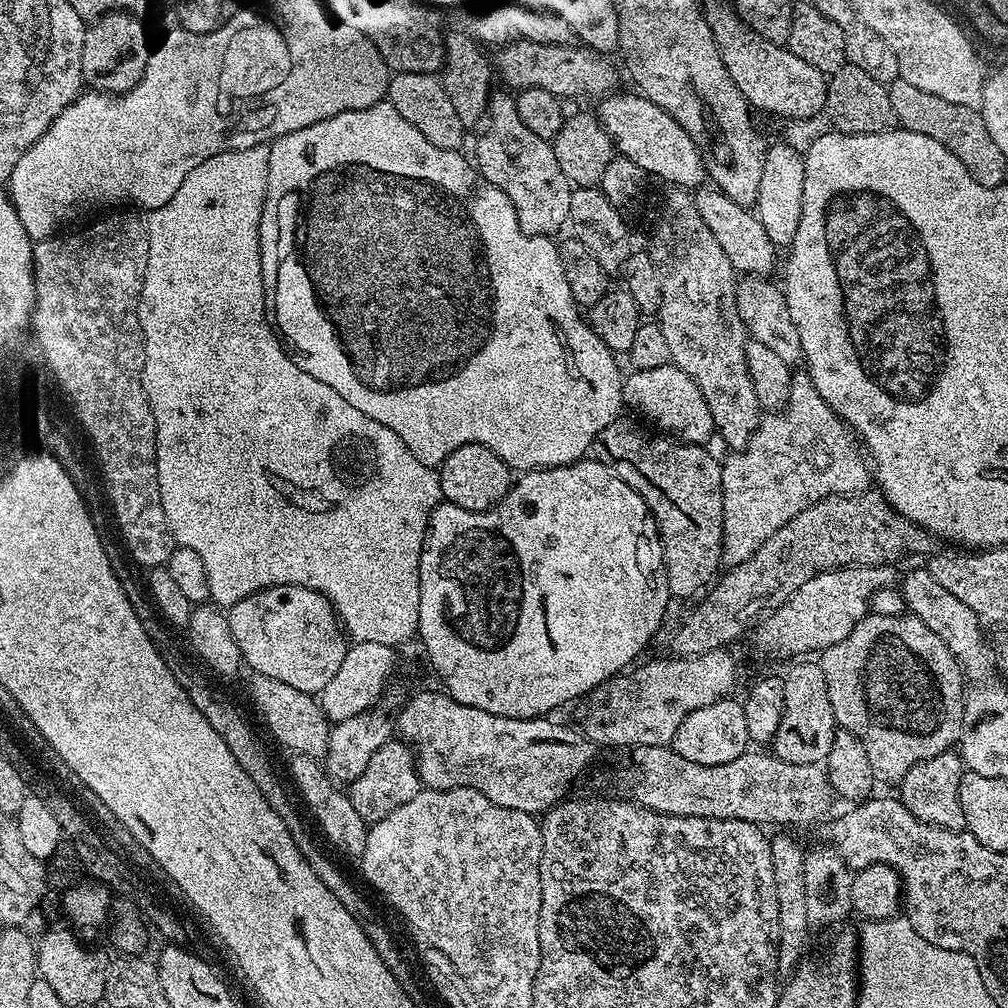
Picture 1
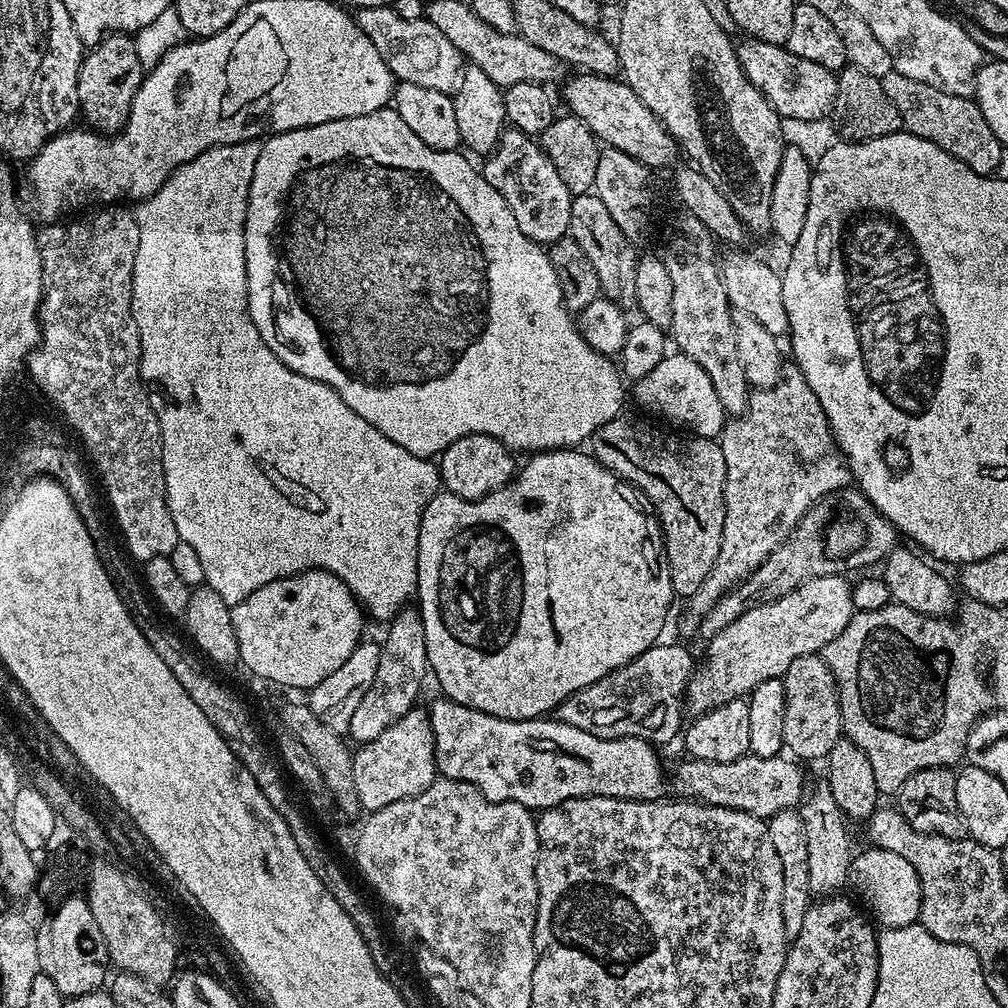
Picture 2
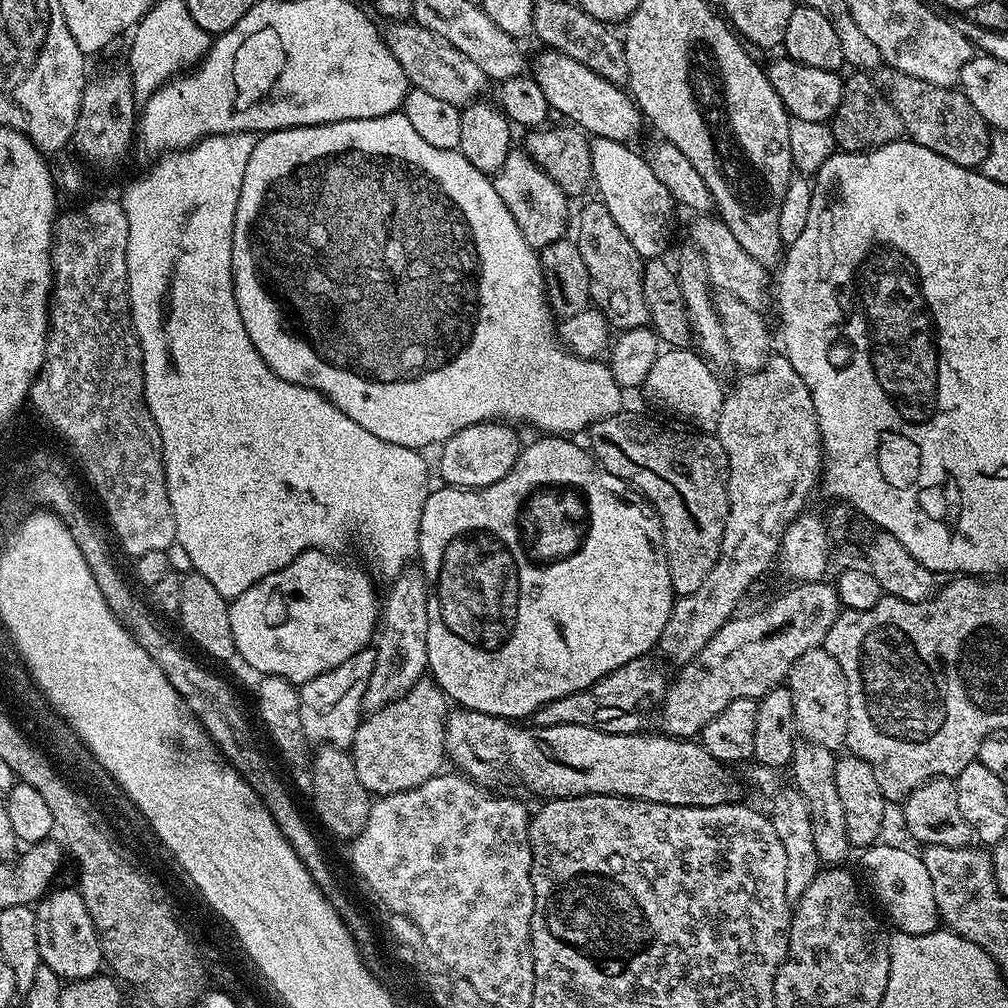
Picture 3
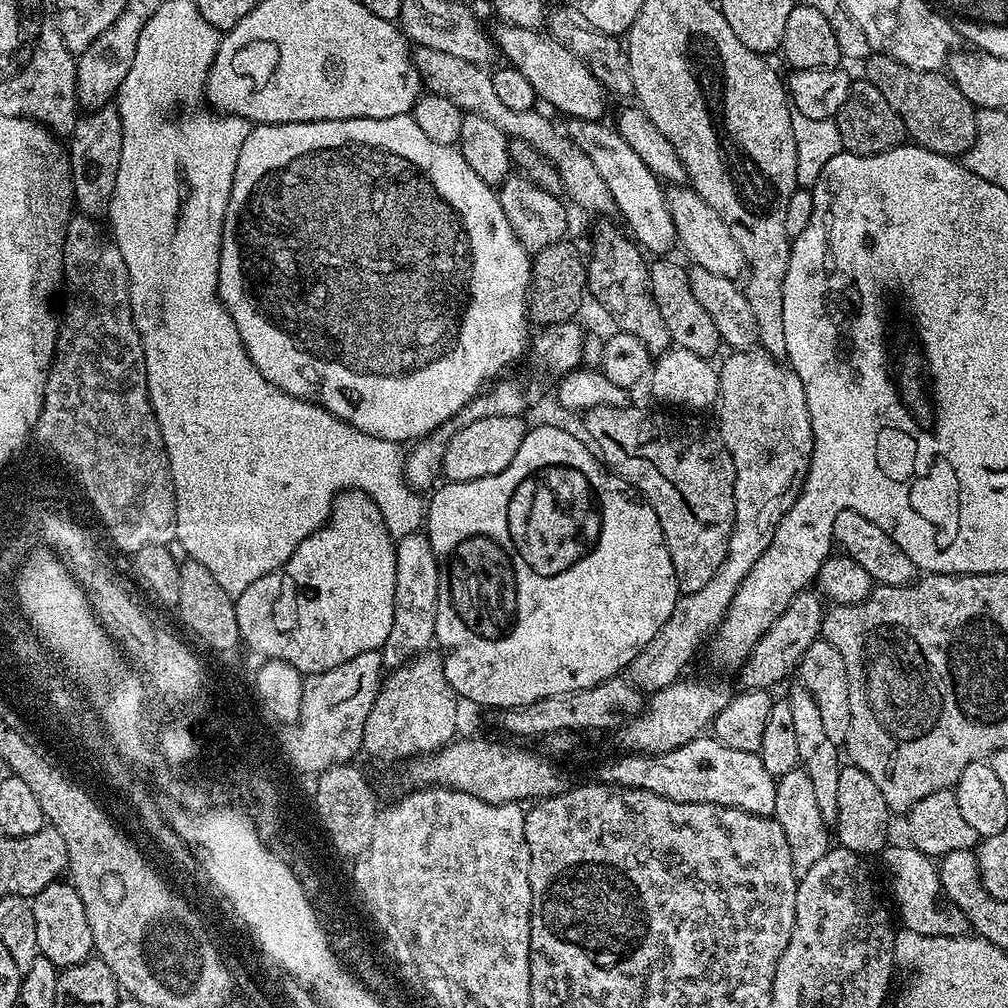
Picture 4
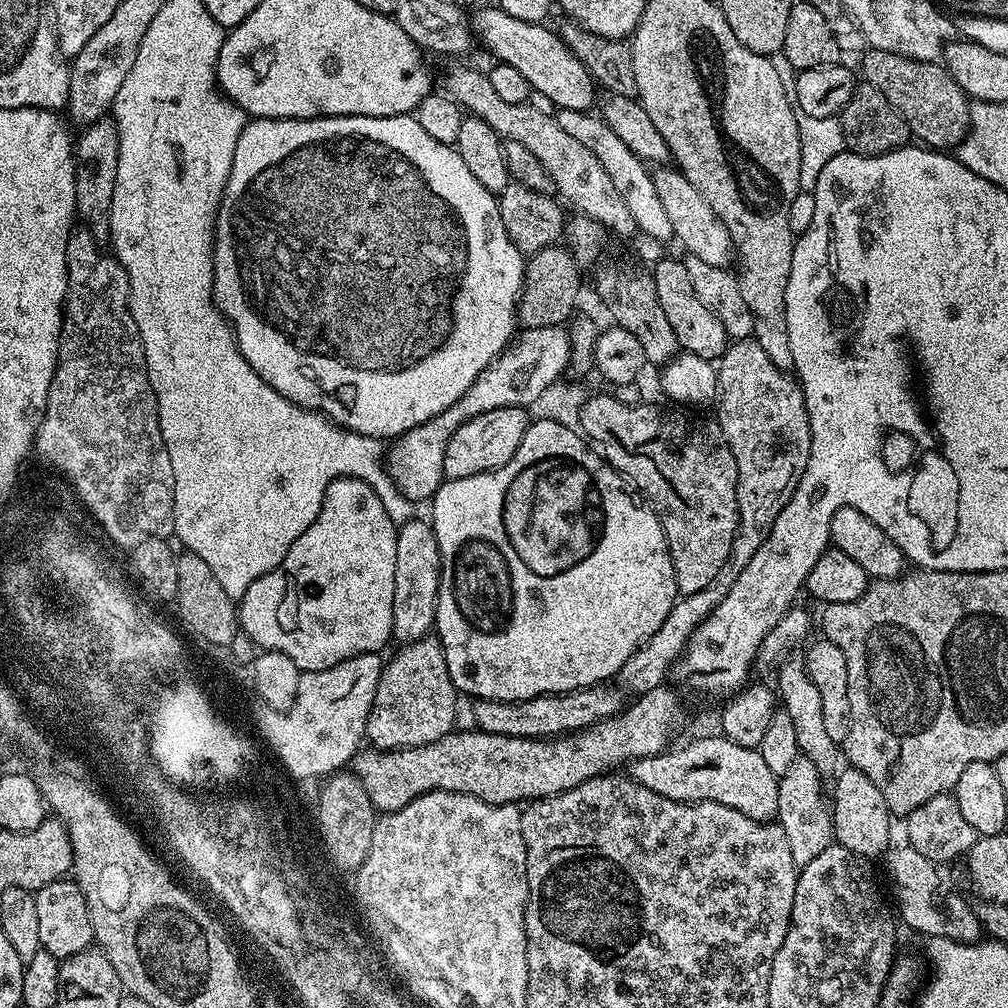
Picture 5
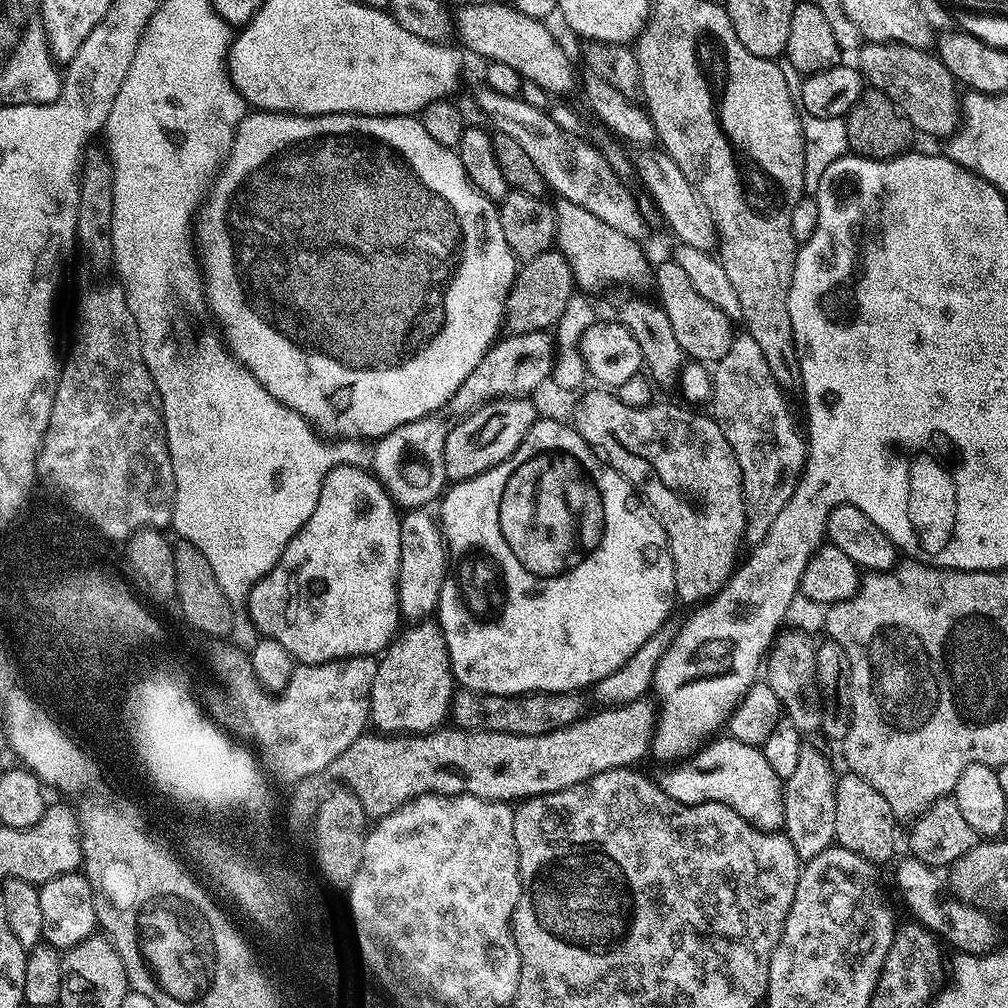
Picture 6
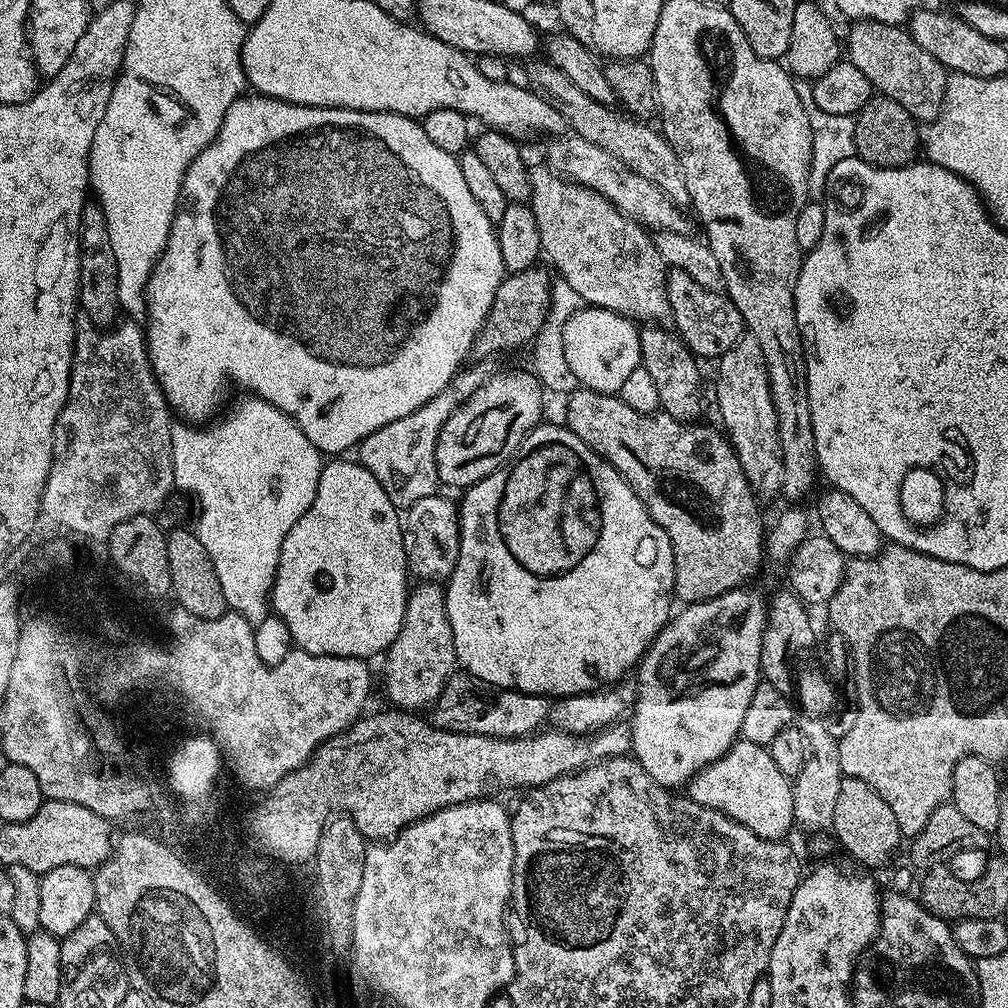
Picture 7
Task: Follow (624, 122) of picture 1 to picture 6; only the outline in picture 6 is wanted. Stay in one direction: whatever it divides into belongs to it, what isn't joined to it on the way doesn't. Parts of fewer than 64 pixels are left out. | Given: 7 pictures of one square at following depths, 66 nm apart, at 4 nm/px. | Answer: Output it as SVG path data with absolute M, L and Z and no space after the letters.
M464 4L454 12L454 32L484 62L506 62L518 70L521 81L537 84L544 92L568 92L575 82L572 60L564 53L544 20L535 20L508 4Z

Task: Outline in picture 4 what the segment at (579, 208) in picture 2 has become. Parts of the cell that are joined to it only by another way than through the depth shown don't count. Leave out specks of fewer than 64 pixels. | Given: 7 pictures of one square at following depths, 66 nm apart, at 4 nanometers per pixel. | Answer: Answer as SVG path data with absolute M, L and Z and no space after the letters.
M600 218L592 228L592 253L587 253L587 295L604 307L604 312L616 323L615 327L626 334L634 334L646 346L649 357L659 358L673 347L670 330L654 302L650 286L650 264L640 244L621 225L611 224L611 219Z

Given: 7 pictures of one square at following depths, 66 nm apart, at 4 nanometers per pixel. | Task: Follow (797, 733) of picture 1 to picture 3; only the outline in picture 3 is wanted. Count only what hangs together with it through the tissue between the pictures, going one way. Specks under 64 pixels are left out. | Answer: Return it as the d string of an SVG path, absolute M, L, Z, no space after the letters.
M823 646L806 650L806 654L790 666L786 686L794 698L797 729L813 744L833 750L843 749L848 743L850 698L846 690L846 674L842 674L842 666L838 666L834 657Z

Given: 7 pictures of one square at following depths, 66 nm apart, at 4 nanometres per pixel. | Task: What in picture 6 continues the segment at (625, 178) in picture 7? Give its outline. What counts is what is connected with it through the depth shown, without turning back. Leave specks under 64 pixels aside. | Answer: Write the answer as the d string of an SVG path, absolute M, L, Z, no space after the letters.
M484 90L480 96L480 108L488 115L487 123L496 132L510 134L522 150L526 150L526 158L538 166L538 174L544 176L544 183L557 193L557 197L574 202L586 210L590 210L596 218L602 218L616 230L622 230L628 238L643 241L644 212L636 201L636 196L620 181L612 164L592 144L587 144L575 132L567 133L557 126L547 111L535 108L530 101L520 96L507 96L491 90Z

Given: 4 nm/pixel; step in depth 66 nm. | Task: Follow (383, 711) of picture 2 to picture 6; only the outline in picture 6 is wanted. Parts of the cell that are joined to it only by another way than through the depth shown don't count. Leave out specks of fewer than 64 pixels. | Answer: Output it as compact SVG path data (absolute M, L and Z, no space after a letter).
M408 510L403 513L400 522L400 561L398 562L398 602L400 615L405 621L414 622L437 611L440 602L440 585L446 575L450 560L446 555L446 544L437 521L427 516L424 510Z

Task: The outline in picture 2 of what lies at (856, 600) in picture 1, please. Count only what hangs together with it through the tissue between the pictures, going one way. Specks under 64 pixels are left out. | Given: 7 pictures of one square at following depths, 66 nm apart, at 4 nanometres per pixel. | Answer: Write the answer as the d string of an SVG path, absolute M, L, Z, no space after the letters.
M843 575L816 576L799 584L790 594L778 598L769 604L759 604L742 614L726 630L707 641L704 665L697 667L688 679L688 688L684 691L684 702L687 711L693 717L703 716L704 713L714 710L731 700L739 700L752 695L752 692L762 682L783 677L785 670L794 662L794 658L814 656L823 653L824 648L846 630L850 618L854 614L852 607L852 584L844 581Z

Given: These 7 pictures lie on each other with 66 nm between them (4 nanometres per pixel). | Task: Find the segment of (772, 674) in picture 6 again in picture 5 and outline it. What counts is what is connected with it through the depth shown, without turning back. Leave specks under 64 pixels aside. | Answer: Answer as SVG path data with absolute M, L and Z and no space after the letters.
M803 655L792 656L781 662L774 688L783 712L790 714L790 719L794 721L794 730L798 730L801 753L814 762L823 777L835 777L842 767L842 748L834 742L834 738L826 734L826 725L822 722L822 694L818 694L818 686L814 686L810 678Z

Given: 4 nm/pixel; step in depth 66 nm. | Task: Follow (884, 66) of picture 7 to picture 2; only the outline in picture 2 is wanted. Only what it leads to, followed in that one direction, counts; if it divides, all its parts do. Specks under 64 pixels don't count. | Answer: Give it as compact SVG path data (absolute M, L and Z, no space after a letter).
M895 70L882 77L882 90L886 90L886 98L894 102L898 114L902 114L903 131L934 142L934 146L946 150L946 154L958 158L958 162L979 176L993 175L999 169L1000 139L990 130L986 118L982 118L982 110L975 99L946 94L934 86L926 86L926 82L914 82L914 78L906 78L906 74L898 74Z

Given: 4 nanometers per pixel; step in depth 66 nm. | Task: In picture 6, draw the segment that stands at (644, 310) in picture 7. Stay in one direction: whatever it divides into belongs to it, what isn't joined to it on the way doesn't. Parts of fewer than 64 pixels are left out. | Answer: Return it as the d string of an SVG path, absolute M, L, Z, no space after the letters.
M557 199L554 204L554 211L557 218L554 244L566 258L577 289L593 294L592 292L598 291L599 288L608 288L611 284L640 284L647 276L649 279L650 264L648 268L648 256L640 249L642 247L641 241L628 238L622 230L616 230L614 226L610 226L602 218L596 218L590 210L586 210L569 200Z

